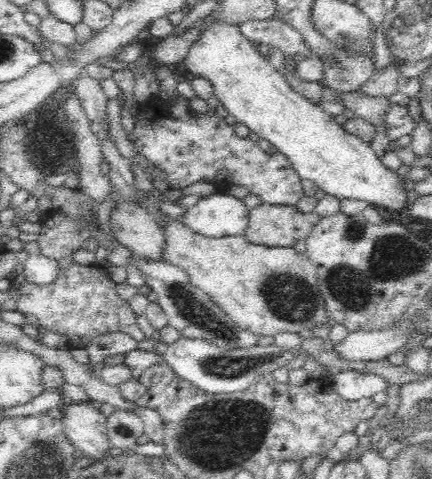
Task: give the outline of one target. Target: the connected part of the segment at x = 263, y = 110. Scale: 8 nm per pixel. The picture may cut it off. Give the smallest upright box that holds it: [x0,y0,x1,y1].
[182,26,411,212]

